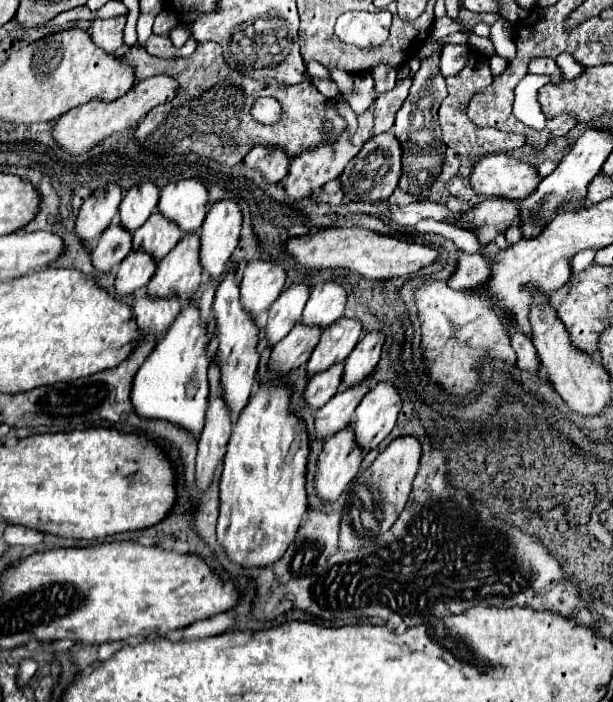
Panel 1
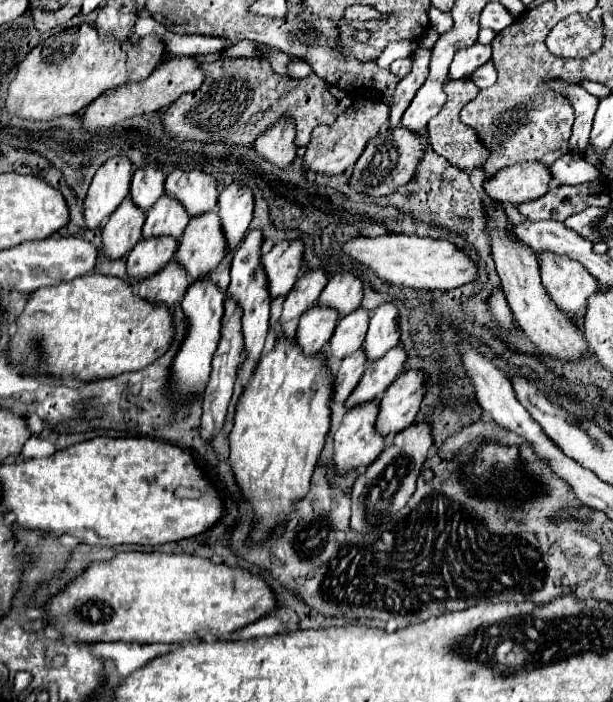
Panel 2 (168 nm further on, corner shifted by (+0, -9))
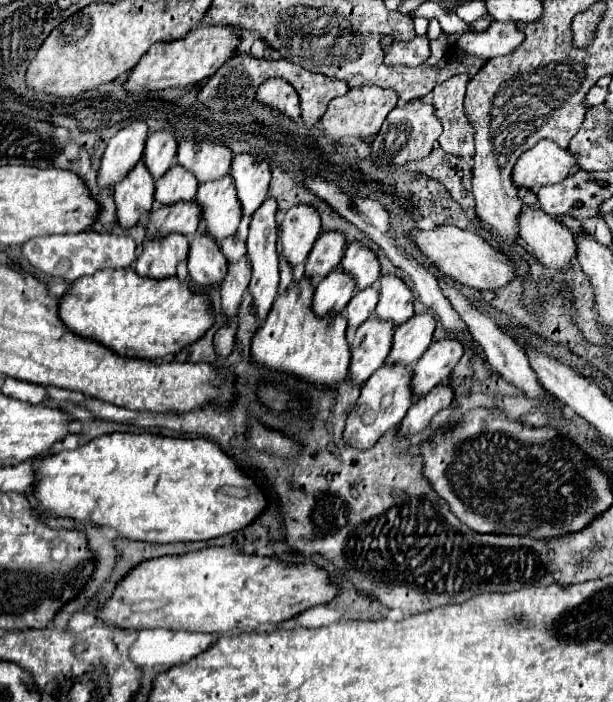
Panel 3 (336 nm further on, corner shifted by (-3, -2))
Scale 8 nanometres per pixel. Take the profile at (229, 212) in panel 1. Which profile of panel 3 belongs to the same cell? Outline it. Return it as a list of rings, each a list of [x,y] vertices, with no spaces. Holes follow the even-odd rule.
[[[237,154],[233,158],[231,176],[235,180],[237,196],[243,206],[243,216],[251,216],[267,198],[271,168],[267,160],[257,160],[253,154]]]

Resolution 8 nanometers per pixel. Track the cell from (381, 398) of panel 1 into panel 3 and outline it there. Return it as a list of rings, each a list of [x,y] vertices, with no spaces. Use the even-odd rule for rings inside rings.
[[[457,338],[435,340],[413,368],[413,382],[411,382],[413,392],[417,396],[423,396],[439,382],[447,382],[455,364],[461,360],[463,352],[465,344]]]

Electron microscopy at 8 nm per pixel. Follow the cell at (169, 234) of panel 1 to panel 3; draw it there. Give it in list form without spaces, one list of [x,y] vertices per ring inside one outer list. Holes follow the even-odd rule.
[[[173,164],[167,174],[155,182],[155,200],[161,204],[175,204],[179,200],[193,200],[199,182],[181,164]]]

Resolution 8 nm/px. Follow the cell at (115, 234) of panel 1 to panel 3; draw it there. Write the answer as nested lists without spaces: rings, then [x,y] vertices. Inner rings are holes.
[[[143,158],[135,164],[135,168],[113,186],[115,202],[117,202],[117,218],[125,228],[135,226],[145,212],[153,208],[153,192],[155,180],[147,172]]]

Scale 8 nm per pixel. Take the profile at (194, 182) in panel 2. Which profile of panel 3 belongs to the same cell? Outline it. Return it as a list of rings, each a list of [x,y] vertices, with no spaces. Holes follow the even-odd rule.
[[[185,138],[179,142],[177,150],[177,162],[191,170],[199,182],[215,180],[231,172],[231,160],[233,152],[227,146],[207,142],[207,140],[195,140]]]

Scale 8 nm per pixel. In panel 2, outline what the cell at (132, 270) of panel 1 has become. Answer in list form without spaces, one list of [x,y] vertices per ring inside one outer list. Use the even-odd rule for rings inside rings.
[[[152,237],[138,241],[126,259],[128,277],[142,281],[144,277],[152,277],[154,273],[162,271],[170,263],[176,243],[178,241],[172,237]]]

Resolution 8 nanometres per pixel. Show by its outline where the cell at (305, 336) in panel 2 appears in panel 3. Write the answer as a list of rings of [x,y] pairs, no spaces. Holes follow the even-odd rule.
[[[337,268],[317,284],[313,310],[319,316],[341,312],[349,304],[353,294],[355,294],[355,282],[351,280],[351,276],[345,276],[341,268]]]

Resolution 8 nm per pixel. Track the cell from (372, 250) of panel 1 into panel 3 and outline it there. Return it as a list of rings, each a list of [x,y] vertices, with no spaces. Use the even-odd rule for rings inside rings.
[[[439,226],[437,230],[415,230],[411,232],[411,238],[417,242],[427,260],[453,282],[475,290],[497,292],[499,288],[505,288],[515,280],[515,264],[511,262],[511,258],[495,250],[473,230],[461,230],[457,226]]]

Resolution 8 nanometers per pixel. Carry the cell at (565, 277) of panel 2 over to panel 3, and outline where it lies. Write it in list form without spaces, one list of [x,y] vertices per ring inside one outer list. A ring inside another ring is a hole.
[[[523,206],[521,214],[519,214],[519,238],[523,238],[533,254],[537,256],[537,260],[549,268],[569,268],[571,266],[571,258],[575,256],[575,236],[571,234],[571,230],[565,224],[559,224],[559,220],[555,220],[555,216],[545,214],[541,208],[531,208],[531,206]]]

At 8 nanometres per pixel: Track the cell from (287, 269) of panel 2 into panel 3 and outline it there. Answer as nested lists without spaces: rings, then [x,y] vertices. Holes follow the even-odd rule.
[[[307,204],[293,206],[285,220],[283,220],[283,232],[281,232],[281,246],[283,256],[291,266],[297,266],[303,262],[317,236],[321,234],[321,216],[317,208]]]

